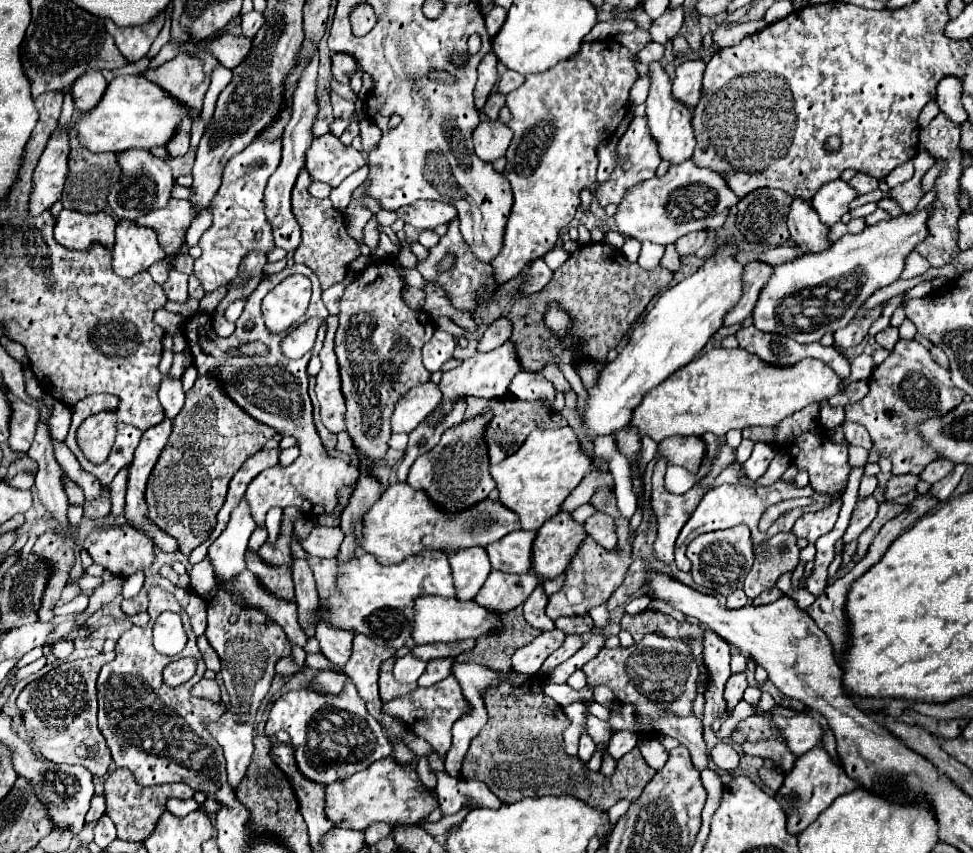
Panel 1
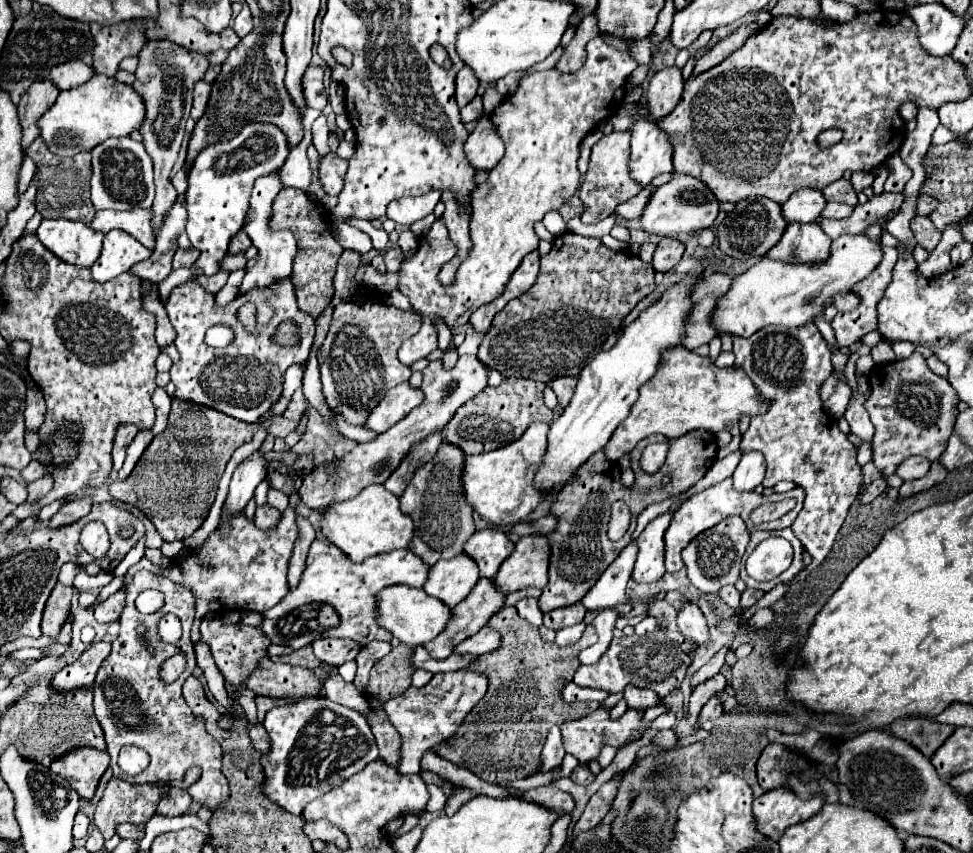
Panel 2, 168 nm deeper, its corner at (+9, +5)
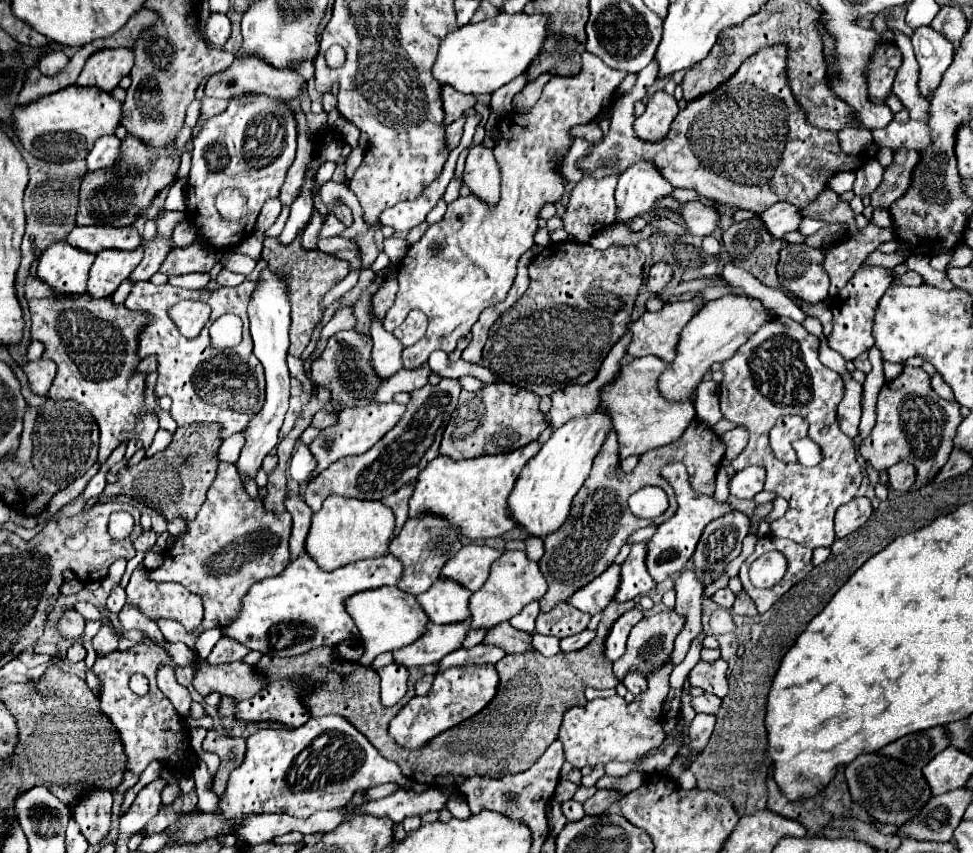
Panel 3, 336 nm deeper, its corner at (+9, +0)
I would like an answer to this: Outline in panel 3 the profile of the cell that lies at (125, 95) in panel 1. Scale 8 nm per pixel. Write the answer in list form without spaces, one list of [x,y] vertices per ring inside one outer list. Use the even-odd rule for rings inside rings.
[[[70,85],[28,105],[16,105],[12,111],[12,125],[22,143],[22,147],[44,161],[78,161],[86,159],[94,141],[102,135],[114,135],[122,117],[120,101],[110,93],[100,93],[100,89],[80,89]]]

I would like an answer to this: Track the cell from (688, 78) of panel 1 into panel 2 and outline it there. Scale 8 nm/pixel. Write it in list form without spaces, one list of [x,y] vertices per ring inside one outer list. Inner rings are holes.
[[[670,66],[656,72],[648,86],[648,108],[652,110],[652,116],[664,118],[670,114],[682,96],[682,88],[682,68]]]

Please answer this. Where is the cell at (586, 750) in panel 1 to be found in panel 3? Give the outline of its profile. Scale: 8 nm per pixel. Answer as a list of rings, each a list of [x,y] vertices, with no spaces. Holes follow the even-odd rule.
[[[552,801],[550,813],[548,813],[548,821],[550,821],[552,833],[558,833],[560,829],[564,829],[562,825],[566,825],[566,817],[562,815],[562,809],[560,809],[560,803],[558,801]]]

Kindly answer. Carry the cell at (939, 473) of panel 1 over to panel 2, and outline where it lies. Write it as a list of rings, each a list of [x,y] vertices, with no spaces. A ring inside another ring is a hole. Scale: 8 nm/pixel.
[[[912,456],[900,464],[896,476],[900,476],[902,480],[916,480],[926,476],[928,470],[930,470],[930,460],[924,460],[922,456]]]

